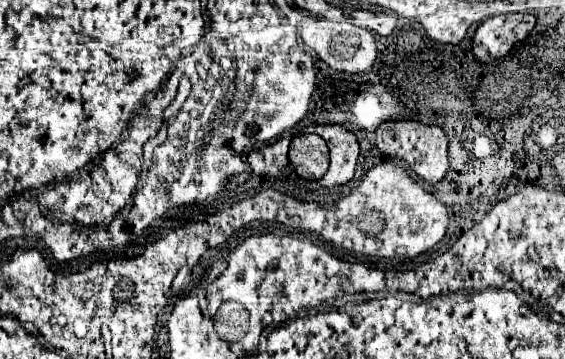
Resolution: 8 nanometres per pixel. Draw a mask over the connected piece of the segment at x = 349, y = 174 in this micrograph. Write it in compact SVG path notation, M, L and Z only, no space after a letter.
M339 124L313 126L311 132L319 134L327 142L327 148L331 152L331 166L327 174L319 180L319 184L327 188L347 184L353 178L357 158L359 158L359 144L355 134L351 134Z

